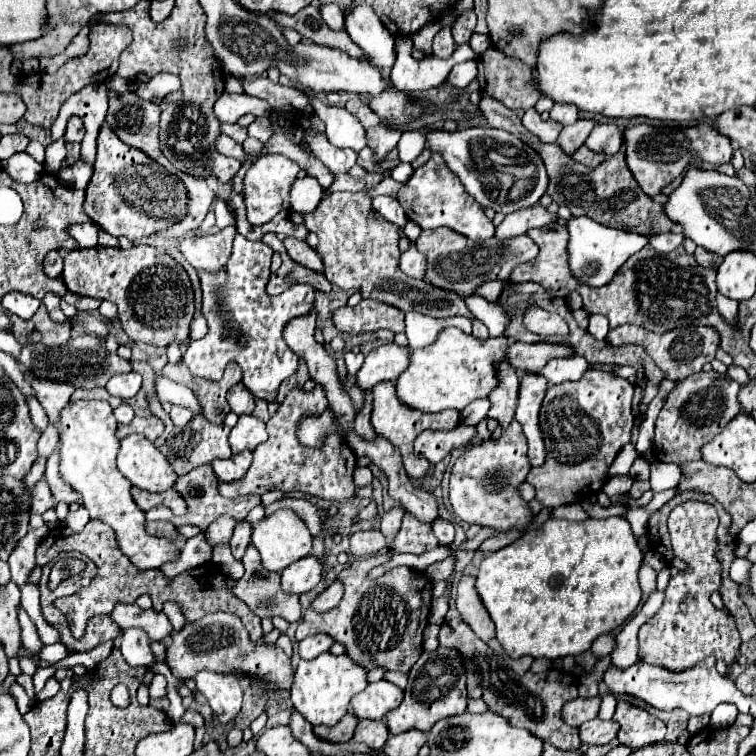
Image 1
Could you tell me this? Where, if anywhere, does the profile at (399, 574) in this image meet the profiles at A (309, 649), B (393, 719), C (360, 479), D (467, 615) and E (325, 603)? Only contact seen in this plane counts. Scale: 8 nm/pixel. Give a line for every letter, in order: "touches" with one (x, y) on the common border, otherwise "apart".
A: touches (319, 633)
B: touches (415, 662)
C: apart
D: apart
E: touches (333, 606)

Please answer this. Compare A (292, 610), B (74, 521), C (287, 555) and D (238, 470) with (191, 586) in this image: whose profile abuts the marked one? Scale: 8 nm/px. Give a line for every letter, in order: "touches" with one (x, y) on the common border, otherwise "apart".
A: touches (244, 602)
B: touches (75, 530)
C: apart
D: apart

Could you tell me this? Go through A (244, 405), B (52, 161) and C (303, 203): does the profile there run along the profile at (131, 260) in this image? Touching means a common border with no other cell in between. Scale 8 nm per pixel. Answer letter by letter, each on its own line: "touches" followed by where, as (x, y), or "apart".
A: apart
B: apart
C: apart

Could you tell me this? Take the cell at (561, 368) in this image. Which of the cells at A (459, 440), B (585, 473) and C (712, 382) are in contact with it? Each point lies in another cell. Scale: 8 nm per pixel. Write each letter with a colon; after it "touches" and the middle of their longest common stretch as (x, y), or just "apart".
A: apart
B: touches (572, 381)
C: apart

